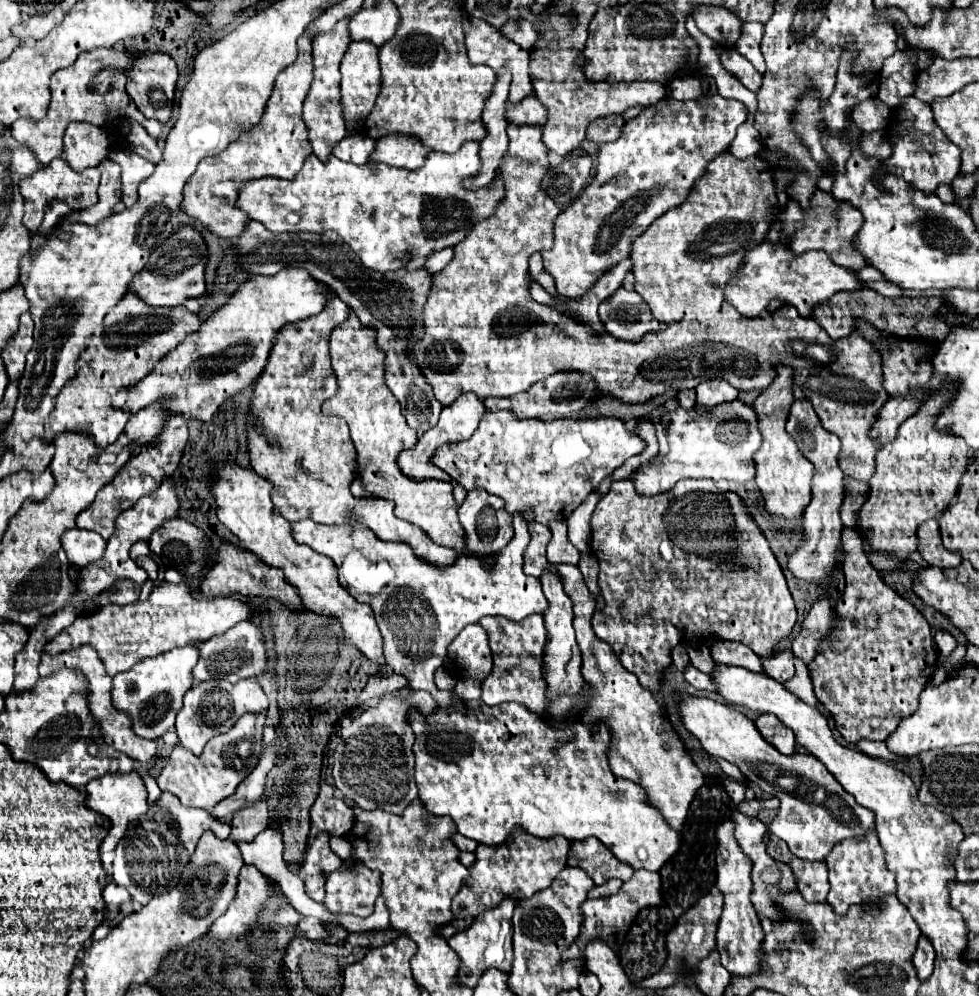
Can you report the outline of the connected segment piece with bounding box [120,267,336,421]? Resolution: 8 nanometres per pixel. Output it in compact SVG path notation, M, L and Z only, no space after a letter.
M286 267L276 275L254 275L226 305L202 323L198 333L186 337L174 351L158 361L152 373L126 393L120 407L136 413L136 409L150 405L150 401L172 397L170 409L190 413L192 419L210 421L228 397L234 397L262 373L278 331L288 323L318 315L334 295L334 289L316 281L306 269Z

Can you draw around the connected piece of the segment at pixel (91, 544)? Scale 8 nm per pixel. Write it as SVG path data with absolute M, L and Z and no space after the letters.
M70 529L62 535L62 547L68 561L80 569L98 561L104 555L106 541L102 535L86 529Z

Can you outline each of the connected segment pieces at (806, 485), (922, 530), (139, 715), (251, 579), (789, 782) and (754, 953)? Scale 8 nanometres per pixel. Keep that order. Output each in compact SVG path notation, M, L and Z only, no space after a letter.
M778 365L776 367L778 377L774 383L760 393L760 397L754 403L754 411L758 413L758 427L762 429L762 445L754 453L756 463L756 485L764 497L766 511L770 515L782 517L782 519L798 519L802 517L804 509L808 507L812 499L812 477L814 477L814 465L802 455L798 445L794 445L794 439L786 433L786 417L790 411L790 405L794 401L792 395L792 369Z
M930 519L918 527L918 539L920 539L918 551L930 565L954 567L960 563L960 557L942 545L940 527L936 519Z
M178 647L154 659L142 659L138 665L134 665L134 669L114 677L114 707L130 713L136 735L144 739L158 739L174 725L174 717L182 709L182 697L194 685L192 669L198 659L200 651L196 647Z
M222 545L220 547L220 555L218 555L218 561L214 565L214 569L204 577L202 581L202 591L210 597L216 597L216 595L232 595L232 593L242 593L242 595L260 595L264 599L270 599L270 597L276 597L280 599L282 605L290 607L290 609L304 609L298 601L298 593L294 589L294 585L286 583L284 577L282 577L282 571L280 569L272 569L270 565L262 563L258 557L254 557L252 553L248 551L240 551L238 547L232 547L232 545Z
M702 697L682 699L678 711L686 729L700 739L702 747L710 755L734 763L752 785L780 799L778 817L768 825L768 829L786 841L796 857L824 861L834 845L848 839L854 829L864 833L876 829L874 813L858 805L856 799L842 789L842 785L816 757L810 757L808 753L782 755L760 735L754 721L748 719L742 711Z
M724 821L718 827L718 849L716 849L716 887L724 893L724 911L722 911L722 919L718 921L718 951L722 957L722 965L734 975L746 975L746 973L754 973L760 969L760 943L764 939L764 931L758 919L758 913L752 907L750 901L750 889L752 889L752 881L750 881L750 869L752 869L752 861L742 853L736 837L734 837L734 823L732 821Z

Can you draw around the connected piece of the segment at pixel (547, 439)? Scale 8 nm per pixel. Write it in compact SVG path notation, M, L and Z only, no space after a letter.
M488 411L470 439L442 445L434 455L434 465L444 469L454 481L458 481L468 491L486 489L490 495L504 499L508 513L532 511L534 521L542 525L550 525L550 521L568 519L570 513L586 499L586 495L594 487L598 487L628 457L640 455L644 449L646 449L646 441L630 433L626 423L618 417L596 417L596 419L562 417L554 421L540 421L540 419L518 421L508 411L496 411L496 413Z

